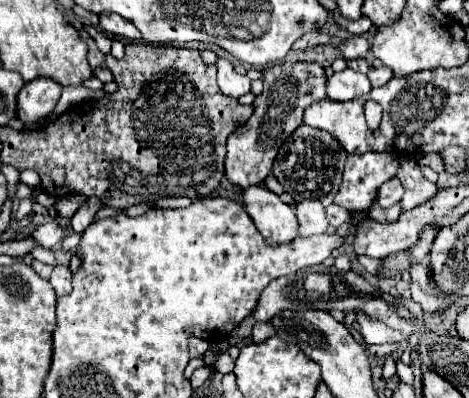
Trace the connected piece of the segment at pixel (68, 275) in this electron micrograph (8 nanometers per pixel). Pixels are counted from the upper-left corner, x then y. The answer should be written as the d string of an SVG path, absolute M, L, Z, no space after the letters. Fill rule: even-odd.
M56 266L52 276L50 276L50 284L56 290L56 296L66 296L72 292L72 272L68 266Z

